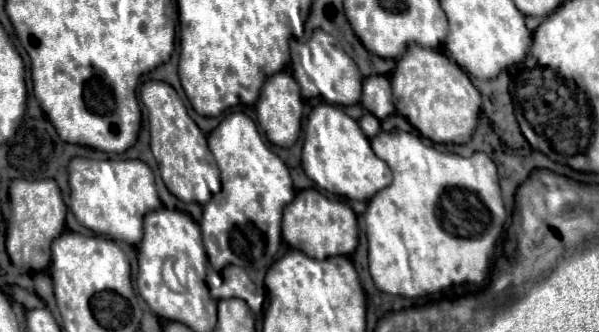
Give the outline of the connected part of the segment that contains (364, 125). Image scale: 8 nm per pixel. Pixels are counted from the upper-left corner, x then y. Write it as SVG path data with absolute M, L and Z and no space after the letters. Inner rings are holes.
M365 113L365 115L359 119L359 127L363 129L363 133L365 133L367 137L373 137L373 135L379 133L379 119L373 117L371 113Z

